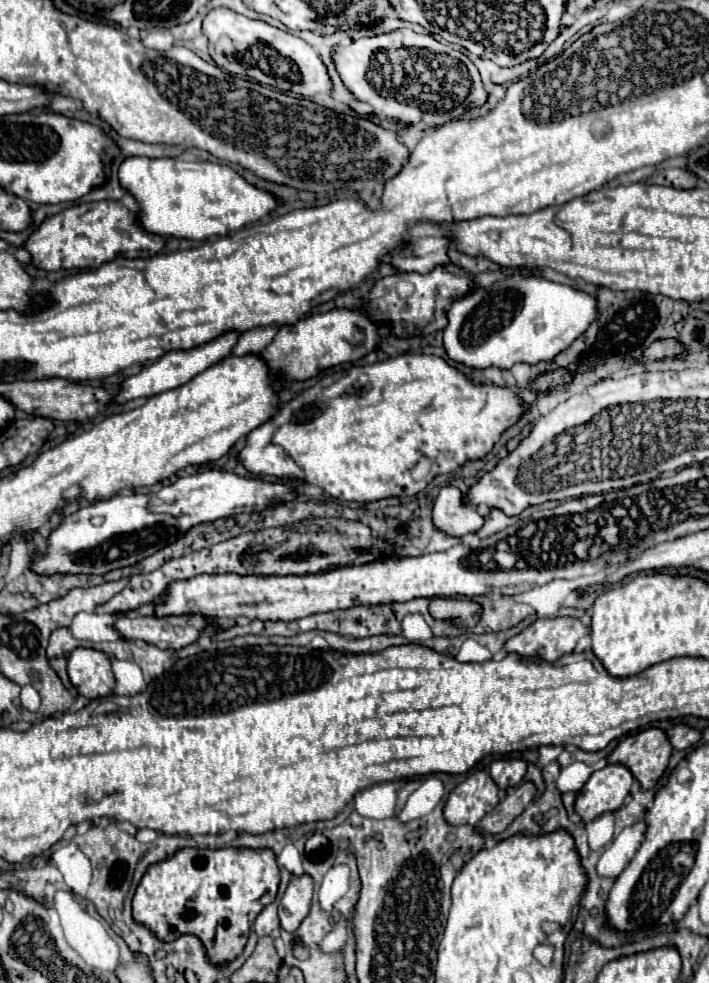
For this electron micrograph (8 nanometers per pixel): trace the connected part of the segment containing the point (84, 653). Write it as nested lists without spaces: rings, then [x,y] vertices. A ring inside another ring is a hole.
[[[76,648],[68,654],[68,676],[76,692],[88,700],[110,696],[116,686],[108,656],[92,648]]]

